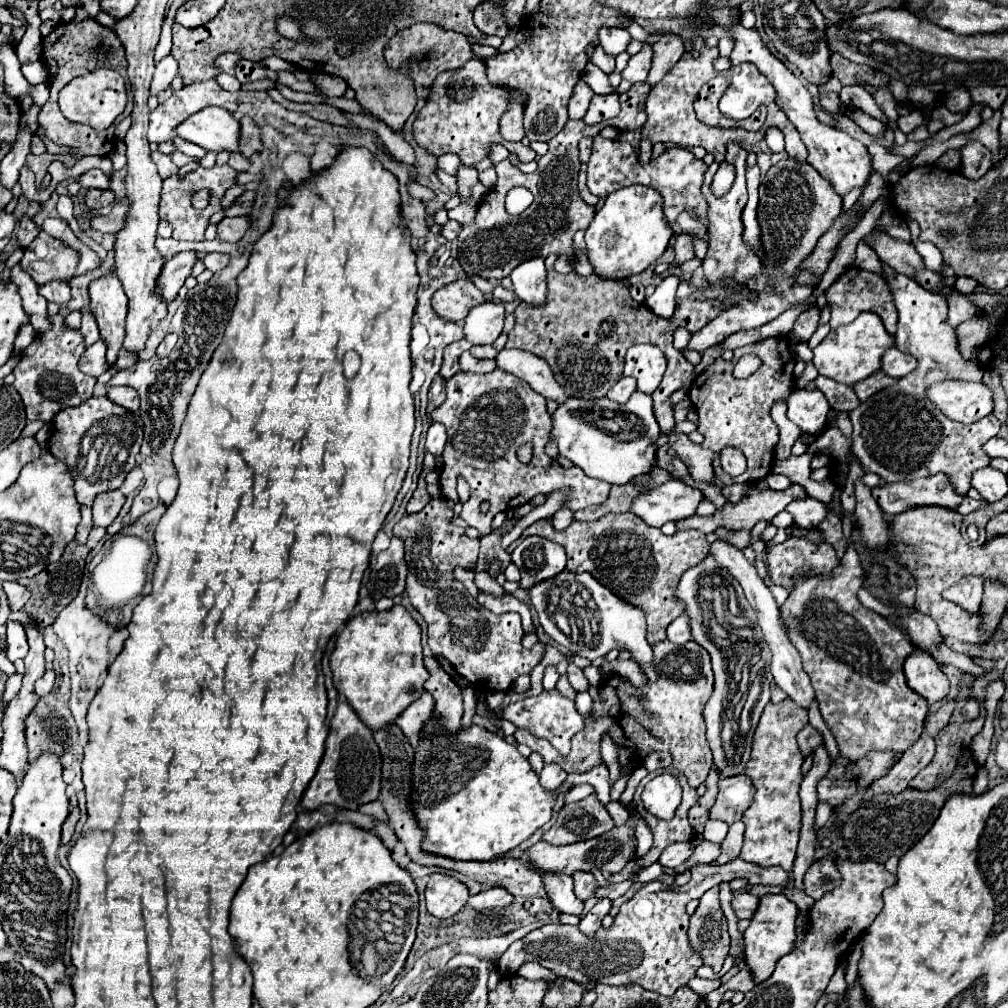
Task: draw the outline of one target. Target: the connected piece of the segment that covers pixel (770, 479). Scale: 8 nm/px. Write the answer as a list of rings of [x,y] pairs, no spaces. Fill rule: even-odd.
[[[769,474],[767,476],[767,484],[771,490],[787,490],[789,486],[793,486],[791,478],[783,476],[783,474]]]

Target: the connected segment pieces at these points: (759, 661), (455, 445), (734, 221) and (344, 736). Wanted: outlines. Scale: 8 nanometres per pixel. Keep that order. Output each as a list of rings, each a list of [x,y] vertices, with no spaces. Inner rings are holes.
[[[697,566],[689,568],[675,590],[675,600],[683,604],[683,612],[689,616],[689,626],[691,626],[691,638],[701,644],[709,656],[711,656],[711,666],[715,674],[715,690],[709,698],[709,702],[703,708],[703,718],[707,724],[707,742],[713,754],[713,766],[721,774],[721,778],[737,776],[745,772],[745,766],[751,756],[751,742],[753,734],[759,722],[759,716],[763,708],[767,706],[771,698],[769,684],[773,680],[771,676],[771,650],[765,642],[749,644],[745,642],[747,650],[731,646],[727,640],[721,638],[711,638],[709,628],[703,624],[703,610],[697,600],[699,596],[699,586],[697,586]]]
[[[499,368],[489,374],[457,372],[445,382],[445,390],[447,400],[431,412],[431,420],[441,422],[449,436],[443,450],[443,468],[439,474],[441,496],[459,502],[455,480],[459,476],[469,480],[471,498],[461,508],[459,518],[471,528],[477,528],[481,534],[489,534],[497,512],[527,504],[537,494],[549,496],[551,492],[567,490],[563,506],[571,512],[601,504],[609,496],[609,484],[585,476],[585,472],[581,472],[577,466],[563,468],[545,454],[543,446],[551,432],[551,416],[547,414],[545,398],[533,392],[523,380]],[[527,440],[533,440],[533,460],[529,464],[521,464],[515,450]],[[483,502],[491,504],[491,510],[485,514],[481,512]]]
[[[729,142],[727,144],[727,154],[725,154],[725,162],[735,166],[735,182],[731,186],[731,190],[723,196],[715,196],[711,192],[711,180],[713,180],[713,164],[709,166],[707,174],[705,174],[705,182],[703,182],[703,196],[709,200],[709,252],[707,258],[703,260],[703,272],[705,276],[715,282],[719,276],[731,278],[737,286],[743,286],[741,280],[749,278],[749,274],[757,274],[757,268],[761,268],[761,262],[753,256],[753,252],[749,252],[749,248],[745,248],[745,242],[741,240],[741,212],[747,200],[747,186],[745,186],[745,158],[747,158],[747,150],[739,144],[739,142]]]
[[[341,702],[331,720],[331,730],[325,742],[325,756],[319,764],[317,774],[309,782],[303,798],[303,810],[315,810],[323,804],[333,804],[337,808],[357,810],[359,806],[377,800],[381,790],[381,752],[373,740],[373,734],[365,724],[359,722],[359,716],[349,710],[349,704]]]

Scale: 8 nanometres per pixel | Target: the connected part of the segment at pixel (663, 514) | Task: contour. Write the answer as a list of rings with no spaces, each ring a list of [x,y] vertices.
[[[669,480],[653,490],[637,496],[629,508],[637,518],[647,526],[661,528],[669,520],[681,520],[695,514],[697,504],[703,500],[703,494],[697,488],[685,486],[683,482]]]

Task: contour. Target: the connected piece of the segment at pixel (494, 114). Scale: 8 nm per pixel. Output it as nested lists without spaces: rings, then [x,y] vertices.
[[[471,58],[465,66],[449,72],[441,72],[431,86],[429,100],[413,122],[413,138],[433,156],[453,152],[463,164],[473,166],[487,156],[487,146],[498,142],[514,153],[521,163],[535,159],[536,153],[522,142],[506,141],[499,134],[499,118],[507,108],[507,92],[493,86],[487,80],[485,60]]]

